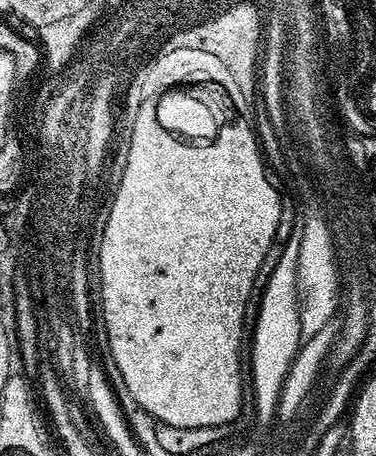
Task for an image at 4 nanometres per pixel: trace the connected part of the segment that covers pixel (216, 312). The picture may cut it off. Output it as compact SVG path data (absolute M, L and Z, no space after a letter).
M155 98L140 105L137 113L136 124L133 125L132 141L129 145L128 161L125 165L124 176L121 177L120 187L116 191L115 200L112 203L112 211L109 213L109 221L105 225L103 240L99 246L99 276L101 277L101 293L103 294L103 320L107 326L107 344L111 350L111 363L119 370L119 375L123 378L123 383L127 386L127 391L131 394L131 399L136 403L140 412L147 412L152 415L155 421L177 425L178 427L217 427L226 428L226 423L234 424L240 417L240 412L245 407L243 402L243 375L239 372L239 346L243 343L243 322L247 319L247 302L251 299L251 290L255 287L255 278L259 275L259 270L263 267L263 262L267 259L267 254L271 251L271 242L275 239L275 204L279 197L269 185L269 175L255 175L255 146L254 143L247 143L247 127L237 127L237 121L242 114L236 109L220 109L213 113L211 106L211 119L213 119L213 133L207 137L201 135L189 135L177 129L171 129L161 123L159 117L159 105Z

